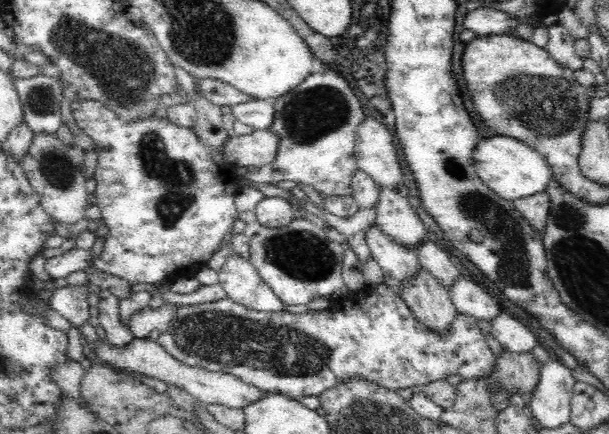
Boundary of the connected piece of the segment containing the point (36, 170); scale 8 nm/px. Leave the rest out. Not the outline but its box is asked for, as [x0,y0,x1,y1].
[21,134,89,225]

